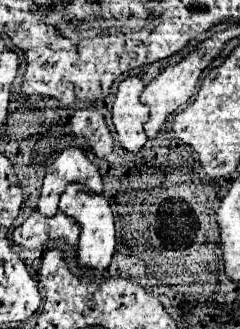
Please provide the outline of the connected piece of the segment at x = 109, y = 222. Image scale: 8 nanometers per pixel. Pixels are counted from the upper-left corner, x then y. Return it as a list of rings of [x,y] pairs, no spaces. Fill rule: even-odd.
[[[70,184],[66,192],[60,198],[60,210],[62,214],[74,218],[74,222],[80,226],[80,240],[78,240],[78,266],[80,268],[92,268],[92,270],[106,270],[110,266],[110,260],[114,256],[114,214],[110,210],[110,204],[104,196],[94,196],[92,192],[86,192],[82,184]]]

